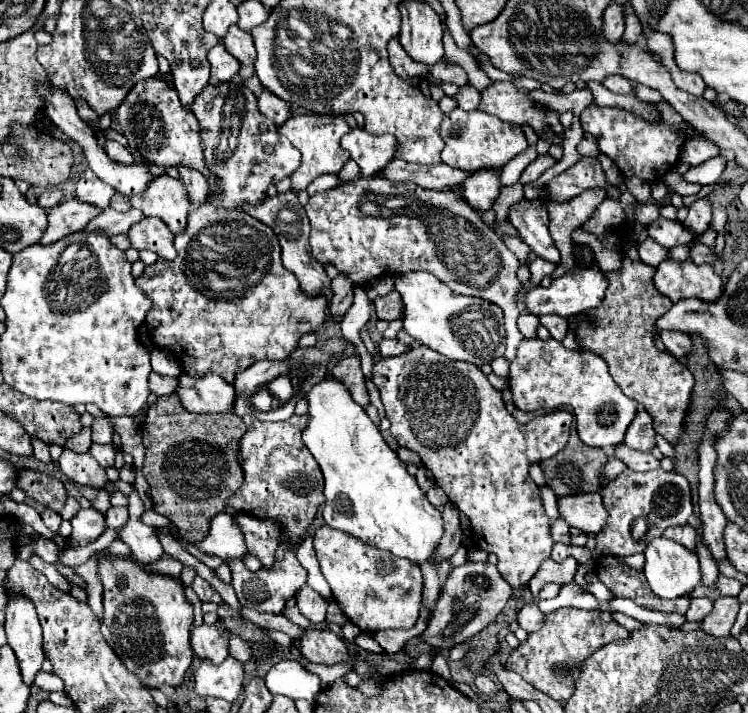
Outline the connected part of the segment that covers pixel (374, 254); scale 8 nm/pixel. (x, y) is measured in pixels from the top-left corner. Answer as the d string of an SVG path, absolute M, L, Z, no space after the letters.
M357 178L337 188L311 196L309 202L305 204L305 214L311 222L313 256L325 266L329 264L337 266L337 270L349 276L353 284L365 286L367 282L371 282L373 278L381 278L383 274L391 276L413 270L425 270L435 274L457 294L477 296L497 304L505 314L505 358L509 362L513 360L515 348L523 340L523 334L517 327L517 316L519 316L517 298L519 292L523 290L523 284L517 280L517 270L521 262L463 198L457 198L457 194L453 192L427 190L411 182L395 184L385 178Z

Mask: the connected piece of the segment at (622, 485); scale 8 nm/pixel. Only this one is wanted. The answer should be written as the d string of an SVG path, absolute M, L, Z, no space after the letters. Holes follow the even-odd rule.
M661 468L653 472L633 472L625 470L621 472L621 478L617 482L609 482L601 490L605 508L609 510L609 526L603 530L603 534L597 534L597 556L629 556L635 552L643 552L645 546L659 538L669 526L681 526L687 524L693 514L691 504L691 492L689 482L675 472L663 472ZM643 518L647 524L647 532L641 538L633 538L631 530L635 520Z

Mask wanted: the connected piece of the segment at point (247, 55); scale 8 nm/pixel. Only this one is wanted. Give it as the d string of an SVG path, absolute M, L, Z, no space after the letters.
M237 24L229 28L227 36L223 38L223 46L241 62L241 72L239 76L243 80L247 80L255 70L253 70L253 62L255 62L255 46L253 46L253 36L245 30L241 30Z

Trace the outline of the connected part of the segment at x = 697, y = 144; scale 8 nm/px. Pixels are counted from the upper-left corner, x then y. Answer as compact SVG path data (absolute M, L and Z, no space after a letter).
M693 138L693 140L685 140L683 144L683 154L681 154L681 162L687 162L691 166L697 166L709 158L719 156L721 148L717 148L713 142L705 140L705 138Z

